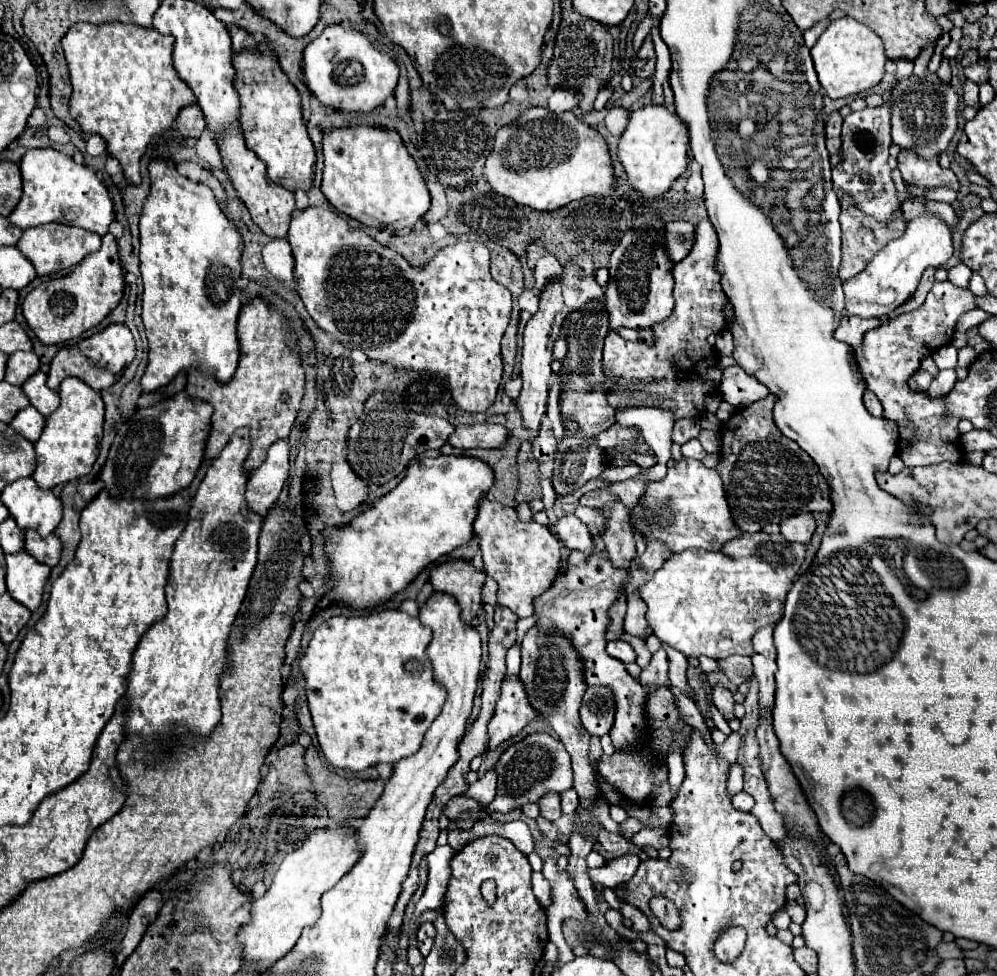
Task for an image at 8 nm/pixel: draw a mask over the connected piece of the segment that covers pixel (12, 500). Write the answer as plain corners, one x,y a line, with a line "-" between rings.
33,478
7,484
1,502
23,530
31,528
41,536
49,536
61,522
61,500
51,490
39,488

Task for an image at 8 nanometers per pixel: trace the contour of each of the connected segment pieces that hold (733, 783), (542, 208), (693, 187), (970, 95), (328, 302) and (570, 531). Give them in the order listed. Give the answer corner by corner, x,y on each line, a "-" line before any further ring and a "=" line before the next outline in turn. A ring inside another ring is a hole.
733,764
729,772
729,780
727,780
727,794
735,796
741,790
743,790
743,770
739,764
=
529,108
513,124
497,130
493,150
487,156
483,168
483,176
493,192
511,198
521,206
529,206
537,212
553,212
573,200
581,200
587,196
609,196
615,188
615,176
605,138
591,130
585,122
581,122
573,112
553,114
547,108
=
693,172
689,178
687,178
687,184
685,184
685,190
693,196
703,196
703,182
701,182
701,174
699,172
=
967,80
963,84
963,100
965,100
967,106
973,106
973,108
979,110
981,108
981,104
979,104
979,84
=
331,208
295,210
287,236
295,258
295,282
309,316
347,348
359,348
369,360
391,364
395,370
433,372
447,380
461,410
485,412
497,398
503,362
499,342
509,324
511,292
491,278
489,248
463,240
441,248
427,266
411,266
387,246
381,246
361,228
353,228
=
567,514
559,518
555,524
549,526
549,530
571,550
583,550
585,554
591,554
593,550
593,536
589,528
575,516

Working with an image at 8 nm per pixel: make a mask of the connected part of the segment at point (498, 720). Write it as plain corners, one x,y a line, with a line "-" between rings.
505,678
501,696
495,704
495,714
489,722
487,750
495,750
507,738
517,736
533,718
535,710
531,710
531,704
527,702
527,694
519,678

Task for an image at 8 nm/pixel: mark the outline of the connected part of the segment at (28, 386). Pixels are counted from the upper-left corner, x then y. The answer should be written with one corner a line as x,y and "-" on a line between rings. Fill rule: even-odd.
35,372
23,384
23,392
31,400
31,406
35,406
45,418
59,406
59,394
47,388
47,376
43,372

